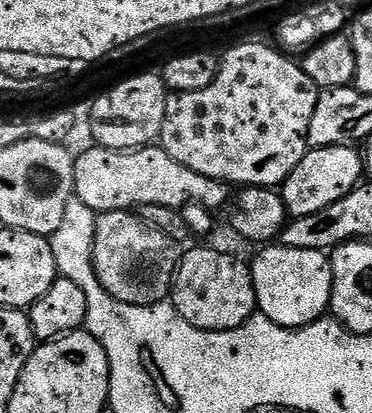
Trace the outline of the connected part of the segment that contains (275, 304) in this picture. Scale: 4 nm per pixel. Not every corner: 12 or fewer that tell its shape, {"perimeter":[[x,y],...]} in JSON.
{"perimeter":[[271,244],[250,263],[258,313],[287,330],[331,309],[324,251]]}

